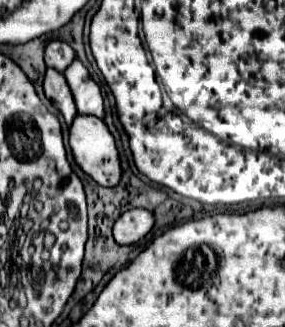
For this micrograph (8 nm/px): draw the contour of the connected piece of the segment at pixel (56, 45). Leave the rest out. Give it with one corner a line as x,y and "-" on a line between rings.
51,40
45,48
45,64
47,68
53,68
57,72
65,72
69,68
69,62
73,62
77,56
73,48
61,40

